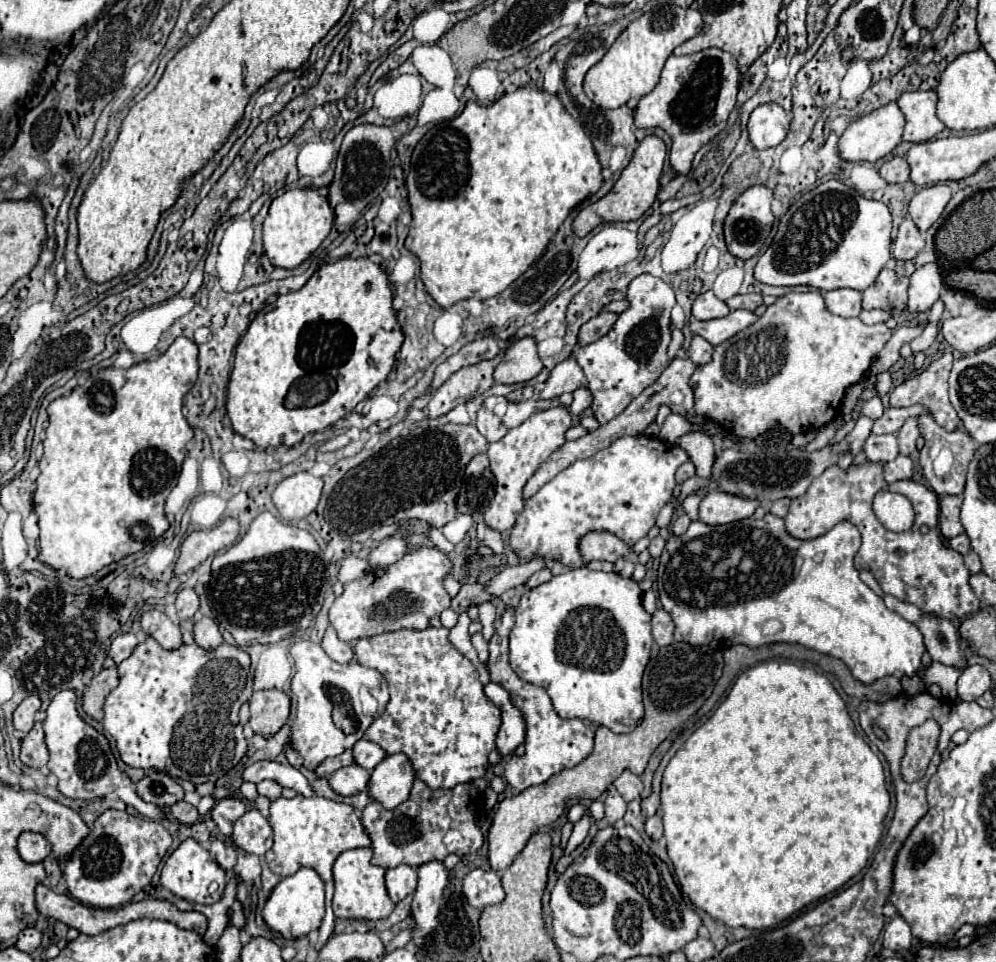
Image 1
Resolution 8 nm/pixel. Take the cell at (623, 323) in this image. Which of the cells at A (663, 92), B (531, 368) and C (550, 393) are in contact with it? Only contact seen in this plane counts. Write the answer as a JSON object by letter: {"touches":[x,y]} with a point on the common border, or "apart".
{"A":"apart","B":"apart","C":{"touches":[582,371]}}

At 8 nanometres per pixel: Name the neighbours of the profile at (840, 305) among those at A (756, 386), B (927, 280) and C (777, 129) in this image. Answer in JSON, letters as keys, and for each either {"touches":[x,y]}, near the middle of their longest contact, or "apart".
{"A":{"touches":[835,313]},"B":"apart","C":"apart"}

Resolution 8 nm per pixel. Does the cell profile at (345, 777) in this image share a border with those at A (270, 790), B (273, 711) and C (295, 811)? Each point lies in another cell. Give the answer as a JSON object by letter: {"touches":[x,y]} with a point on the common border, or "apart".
{"A":"apart","B":"apart","C":{"touches":[340,794]}}

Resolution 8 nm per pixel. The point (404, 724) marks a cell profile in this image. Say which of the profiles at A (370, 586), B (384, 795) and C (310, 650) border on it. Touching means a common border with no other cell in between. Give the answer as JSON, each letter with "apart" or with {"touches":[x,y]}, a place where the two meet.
{"A":{"touches":[391,631]},"B":{"touches":[408,759]},"C":{"touches":[386,685]}}

